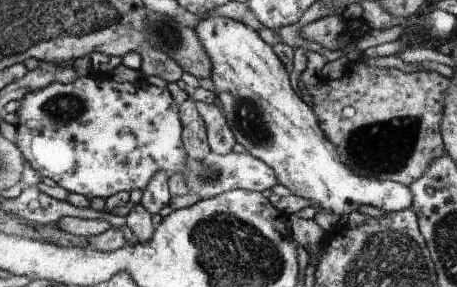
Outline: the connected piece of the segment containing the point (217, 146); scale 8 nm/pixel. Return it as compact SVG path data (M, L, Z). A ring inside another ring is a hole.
M202 101L196 104L207 125L206 139L208 139L210 150L219 155L228 154L237 140L228 126L220 104L208 104Z

